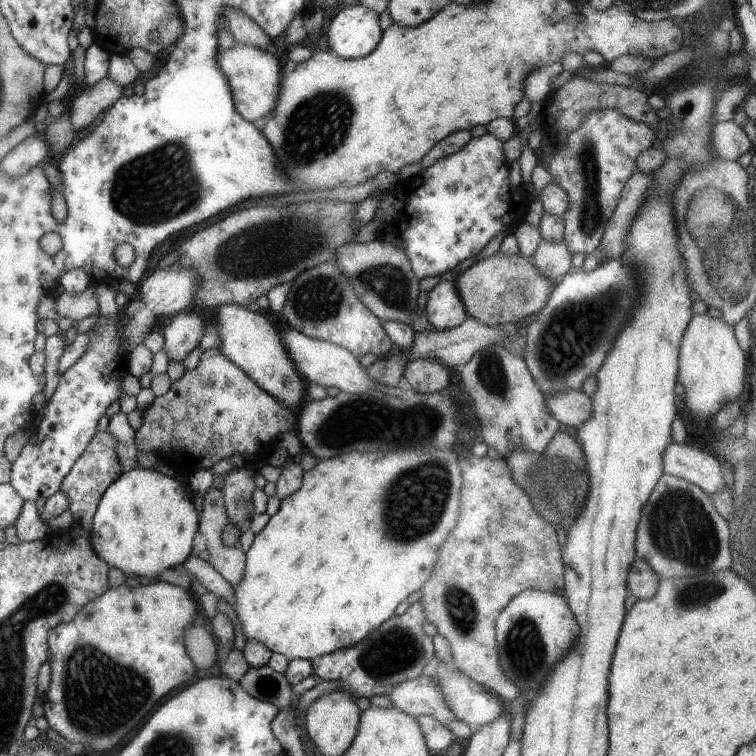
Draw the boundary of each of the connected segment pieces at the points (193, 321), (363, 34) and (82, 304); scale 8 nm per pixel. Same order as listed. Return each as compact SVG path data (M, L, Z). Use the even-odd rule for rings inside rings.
M182 310L174 315L170 324L164 326L165 345L170 361L180 362L200 342L204 327L209 318L202 318L194 310Z
M347 5L329 25L328 40L332 51L343 59L359 59L370 54L383 31L379 14L362 5Z
M89 285L88 289L77 295L62 293L55 299L55 310L62 318L68 317L85 323L98 315L98 300Z

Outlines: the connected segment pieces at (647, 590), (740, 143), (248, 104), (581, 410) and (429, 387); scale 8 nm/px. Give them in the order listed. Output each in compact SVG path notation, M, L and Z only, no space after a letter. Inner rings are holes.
M635 558L630 563L626 588L632 596L640 600L649 599L655 595L661 580L645 560Z
M733 120L716 123L711 130L711 148L718 159L737 161L739 156L750 152L752 142L746 132Z
M236 43L236 46L230 50L219 48L217 61L228 79L236 110L242 118L260 125L276 108L284 74L283 64L265 49L240 43Z
M570 389L544 398L551 413L566 426L576 429L582 426L592 414L592 399L584 391Z
M416 359L405 366L404 378L419 393L435 393L450 384L452 370L440 361Z

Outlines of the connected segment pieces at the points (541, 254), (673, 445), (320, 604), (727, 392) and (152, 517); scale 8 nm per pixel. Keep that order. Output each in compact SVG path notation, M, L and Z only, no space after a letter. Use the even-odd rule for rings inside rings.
M542 240L532 259L540 274L549 279L559 280L566 273L574 270L571 258L572 254L564 242L549 243Z
M672 440L662 453L663 472L698 485L710 496L719 495L728 488L724 484L720 462L712 452L700 449L690 440L677 443Z
M422 449L363 453L352 451L319 460L312 470L303 474L302 486L294 494L281 500L278 512L270 517L268 524L255 536L252 546L245 554L247 559L242 580L236 587L233 586L236 597L236 606L233 608L242 624L246 641L248 639L258 641L273 653L283 654L290 660L308 659L309 661L360 642L369 632L394 615L396 606L406 600L412 592L419 590L432 574L438 548L458 520L462 473L462 461L454 449L432 449L432 452ZM418 496L422 496L422 516L418 512L418 504L420 504Z
M708 313L693 314L688 326L686 327L684 336L681 340L679 348L679 367L677 372L677 380L684 386L684 402L688 412L698 418L700 422L712 420L726 404L739 400L746 392L749 391L747 382L751 373L751 366L748 364L749 353L746 353L736 341L734 335L734 327L725 323L720 318L711 318Z
M139 466L131 471L124 471L110 484L100 499L89 536L92 548L109 566L118 568L128 577L156 579L169 568L183 564L194 553L192 540L199 531L198 512L188 496L188 491L190 490L185 490L176 480L176 475L170 477L154 469L143 469Z

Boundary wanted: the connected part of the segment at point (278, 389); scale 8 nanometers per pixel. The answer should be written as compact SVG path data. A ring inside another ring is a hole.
M220 305L215 315L217 316L219 342L222 343L222 346L218 348L222 350L224 356L291 410L301 405L302 396L306 393L304 378L295 370L291 356L283 346L275 320L241 305Z

